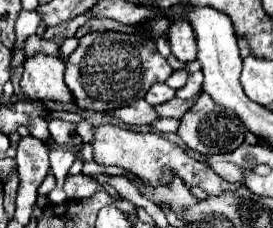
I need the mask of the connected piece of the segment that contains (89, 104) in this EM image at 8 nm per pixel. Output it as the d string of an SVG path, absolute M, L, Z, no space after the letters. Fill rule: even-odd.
M92 32L92 34L86 34L84 38L80 38L78 48L66 60L64 82L70 88L70 92L74 96L74 104L78 108L104 112L104 110L118 110L120 106L130 106L132 102L144 98L152 84L166 82L166 78L172 72L174 70L170 68L166 58L160 56L160 52L156 50L156 44L150 38L132 36L126 32Z

